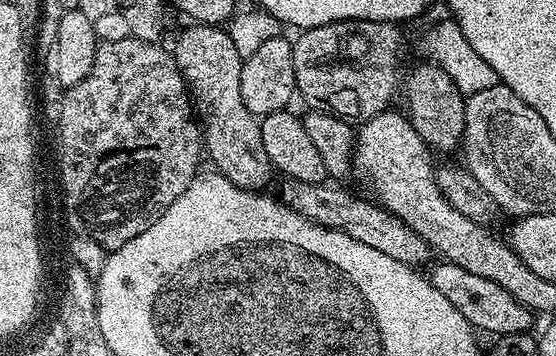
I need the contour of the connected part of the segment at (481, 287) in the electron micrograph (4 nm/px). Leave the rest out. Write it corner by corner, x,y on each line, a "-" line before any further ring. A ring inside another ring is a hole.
445,259
437,262
439,265
431,264
428,269
428,276
432,287
468,319
468,323
476,331
483,333
494,333
498,337
512,335
513,333
527,332
530,324
536,321
535,314
530,312
528,307
524,307
500,283
492,283
492,279
483,279
480,275
472,275
472,271
464,271
464,267
456,267
451,261

